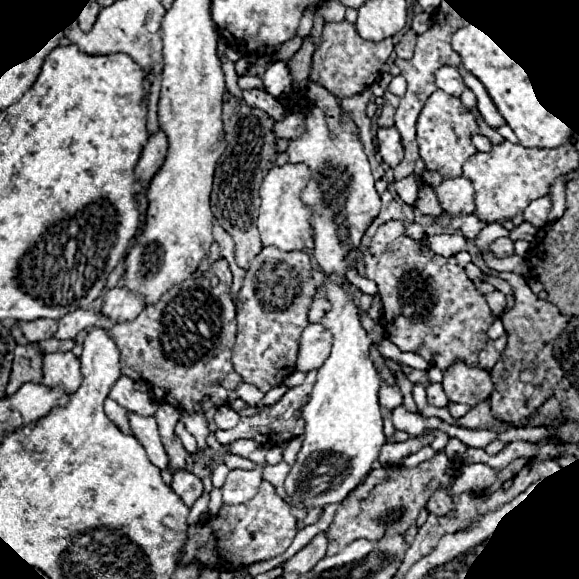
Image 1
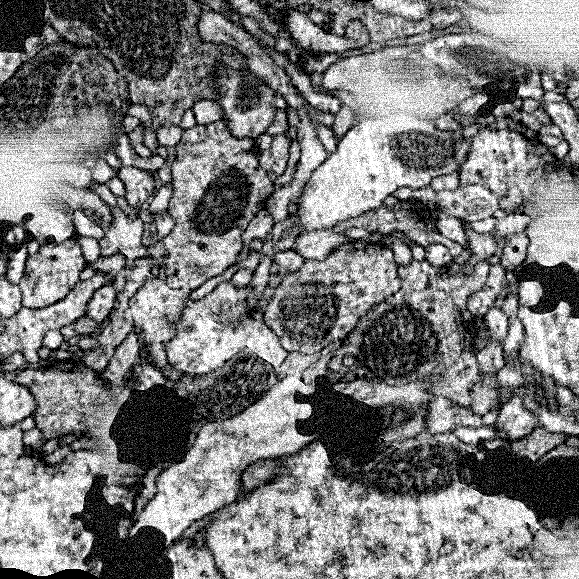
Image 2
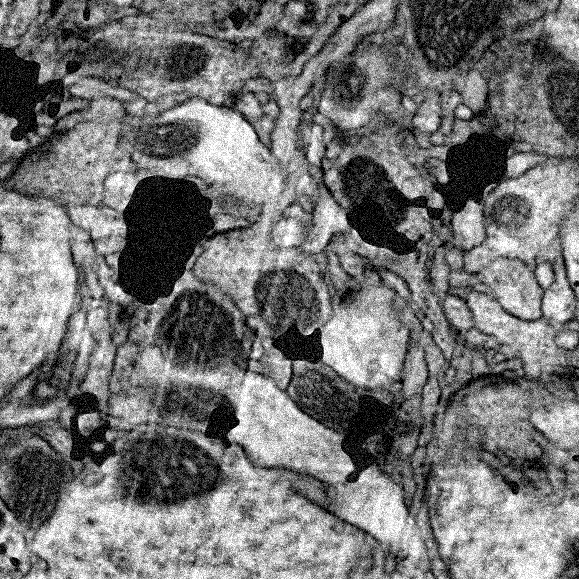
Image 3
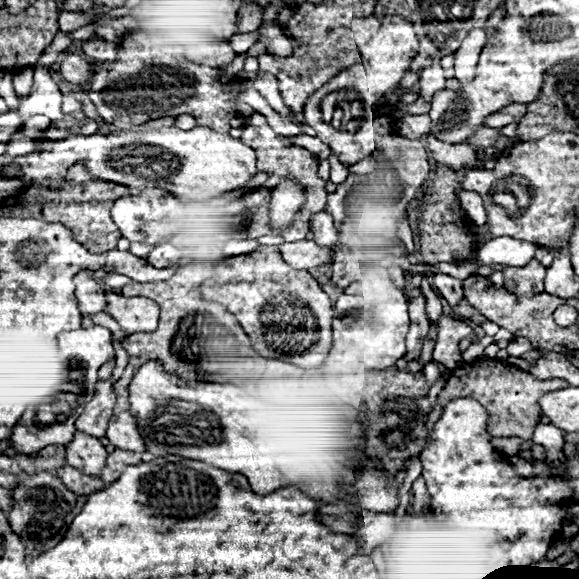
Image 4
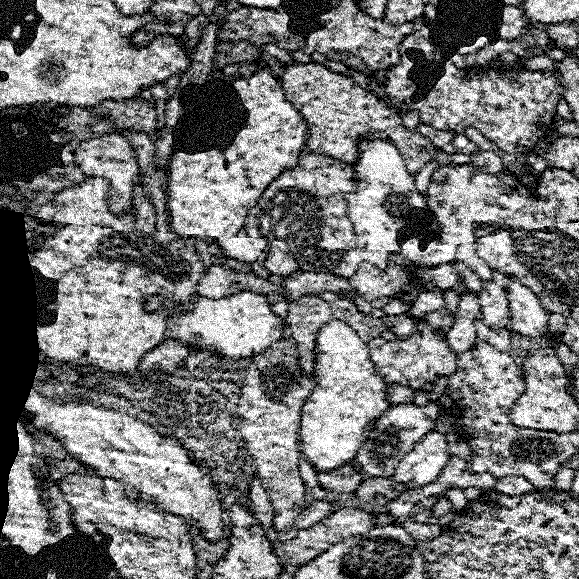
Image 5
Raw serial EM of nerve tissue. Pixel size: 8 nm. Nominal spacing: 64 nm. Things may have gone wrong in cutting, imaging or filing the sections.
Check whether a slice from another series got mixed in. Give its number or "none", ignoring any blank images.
5

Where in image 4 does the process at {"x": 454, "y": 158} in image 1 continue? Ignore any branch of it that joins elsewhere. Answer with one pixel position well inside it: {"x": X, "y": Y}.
{"x": 527, "y": 282}

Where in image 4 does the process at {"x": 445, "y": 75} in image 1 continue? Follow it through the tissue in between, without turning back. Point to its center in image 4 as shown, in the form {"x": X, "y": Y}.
{"x": 560, "y": 281}

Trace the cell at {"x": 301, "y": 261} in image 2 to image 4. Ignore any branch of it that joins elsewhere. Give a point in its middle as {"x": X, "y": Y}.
{"x": 323, "y": 225}

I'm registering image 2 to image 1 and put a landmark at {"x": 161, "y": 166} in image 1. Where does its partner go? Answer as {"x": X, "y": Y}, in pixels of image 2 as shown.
{"x": 270, "y": 456}

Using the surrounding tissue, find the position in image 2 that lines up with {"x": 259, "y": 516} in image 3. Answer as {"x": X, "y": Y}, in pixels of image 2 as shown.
{"x": 303, "y": 505}

